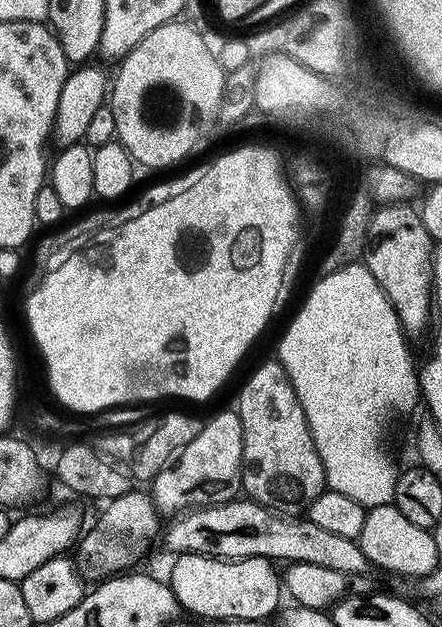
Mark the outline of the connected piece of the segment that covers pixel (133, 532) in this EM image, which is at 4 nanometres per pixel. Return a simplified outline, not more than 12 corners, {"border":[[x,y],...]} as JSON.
{"border":[[142,488],[101,507],[77,543],[83,579],[129,571],[159,537]]}

